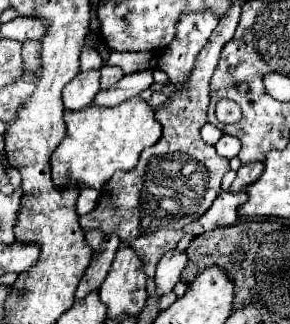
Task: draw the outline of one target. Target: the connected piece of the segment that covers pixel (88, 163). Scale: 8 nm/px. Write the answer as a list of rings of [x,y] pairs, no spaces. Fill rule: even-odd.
[[[133,97],[117,107],[97,107],[91,105],[85,111],[65,111],[65,125],[67,125],[67,137],[59,143],[59,147],[55,149],[53,157],[51,157],[51,175],[53,175],[53,183],[55,187],[63,189],[69,181],[75,181],[77,187],[91,187],[101,191],[105,187],[105,183],[117,173],[117,171],[131,171],[143,149],[155,145],[161,137],[161,125],[155,121],[153,117],[153,109]]]

